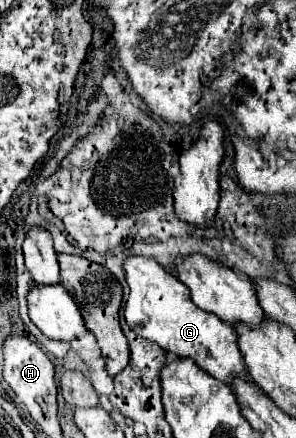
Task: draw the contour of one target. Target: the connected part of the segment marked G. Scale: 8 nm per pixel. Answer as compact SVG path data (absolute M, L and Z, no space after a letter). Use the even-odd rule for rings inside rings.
M130 256L124 262L124 270L126 282L130 286L124 318L140 338L156 342L160 348L178 358L192 358L198 368L228 386L234 386L236 378L252 382L238 346L238 334L218 316L198 310L198 306L194 306L190 298L188 286L184 286L150 258Z

